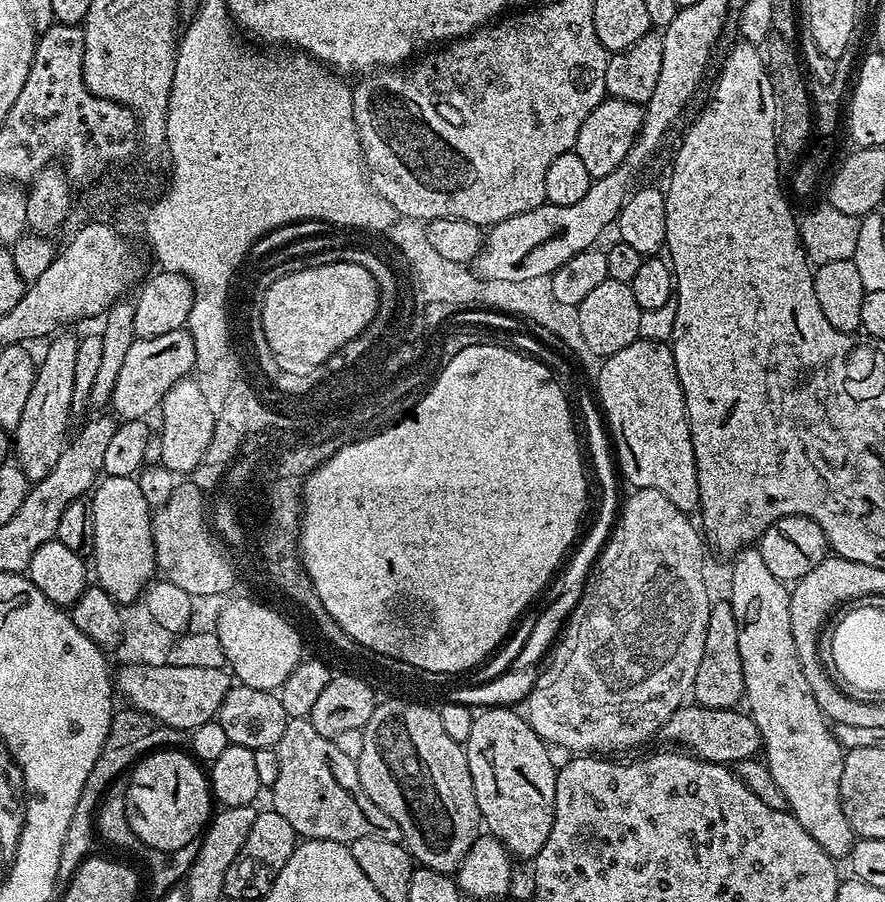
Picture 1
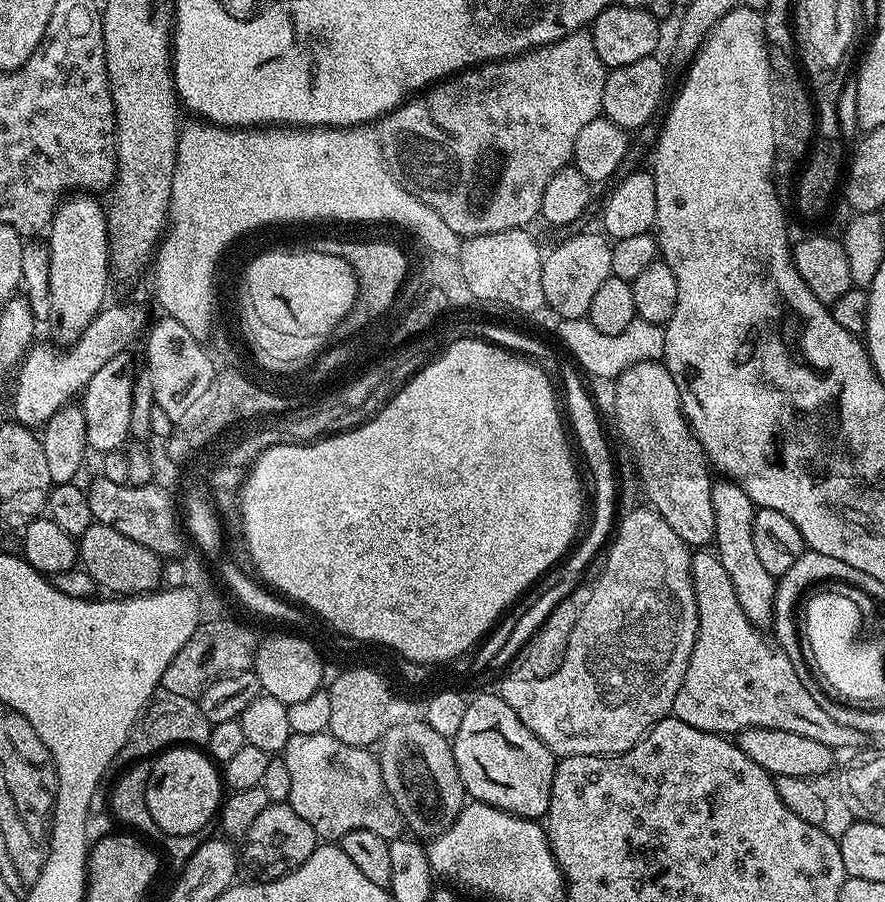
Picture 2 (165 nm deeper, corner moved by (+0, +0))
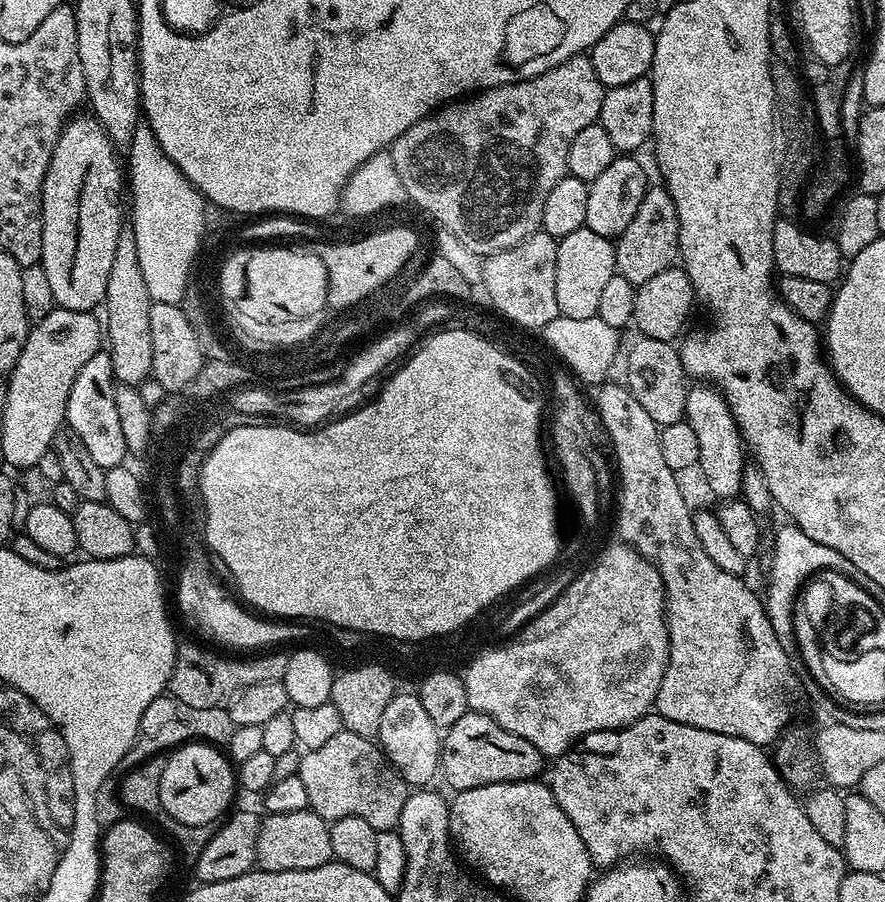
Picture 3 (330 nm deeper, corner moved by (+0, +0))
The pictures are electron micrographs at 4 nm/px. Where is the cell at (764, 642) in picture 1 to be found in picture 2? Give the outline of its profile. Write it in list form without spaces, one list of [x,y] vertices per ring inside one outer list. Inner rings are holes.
[[[727,478],[713,479],[710,502],[714,502],[714,551],[726,574],[730,574],[730,582],[734,585],[734,592],[738,594],[742,610],[752,624],[771,625],[777,577],[772,576],[766,566],[762,566],[754,547],[752,531],[757,507],[746,490],[742,490],[742,486]]]

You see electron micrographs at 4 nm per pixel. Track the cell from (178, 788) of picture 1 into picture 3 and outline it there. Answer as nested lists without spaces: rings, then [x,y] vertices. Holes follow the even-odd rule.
[[[189,742],[168,756],[160,783],[160,797],[172,820],[186,822],[186,826],[216,824],[233,807],[232,795],[235,792],[238,792],[237,773],[219,747],[207,742]]]

